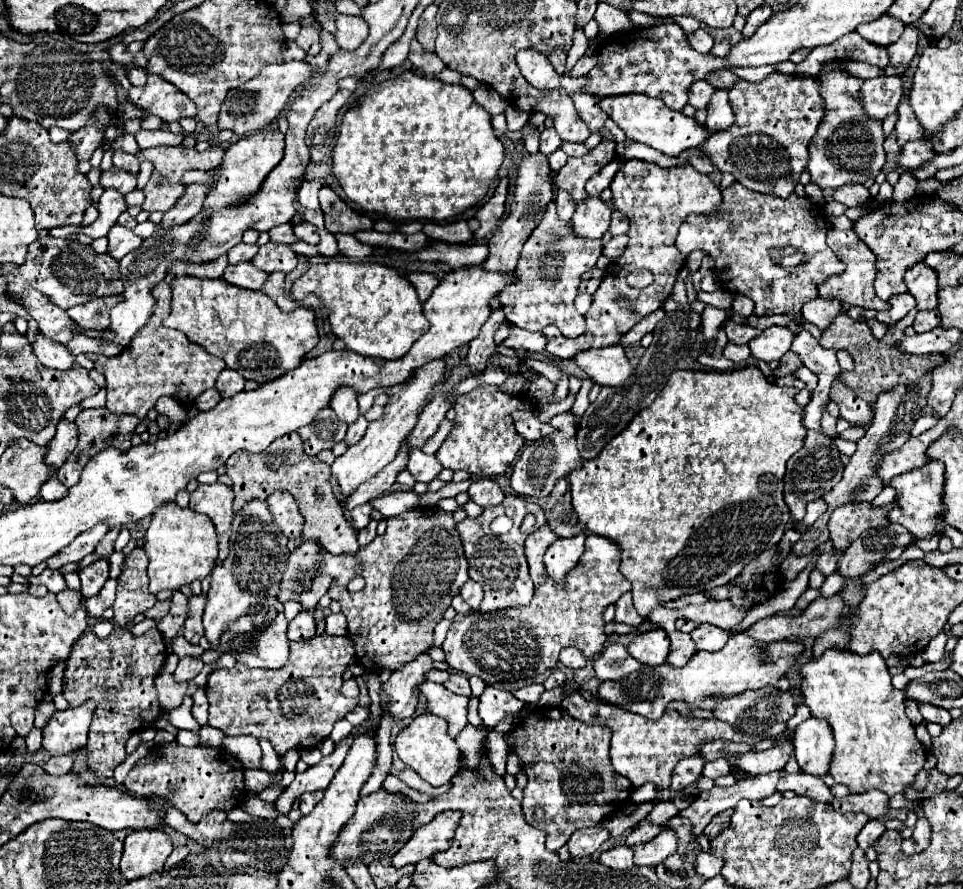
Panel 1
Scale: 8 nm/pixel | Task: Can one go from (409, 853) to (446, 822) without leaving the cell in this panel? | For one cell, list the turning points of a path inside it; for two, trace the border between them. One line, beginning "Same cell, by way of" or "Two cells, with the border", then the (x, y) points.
Same cell, by way of (424, 836)

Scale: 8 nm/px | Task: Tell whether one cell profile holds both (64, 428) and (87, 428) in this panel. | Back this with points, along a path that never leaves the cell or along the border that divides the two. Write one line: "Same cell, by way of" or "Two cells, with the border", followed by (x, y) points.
Two cells, with the border (54, 472), (64, 465), (68, 456), (76, 449), (78, 431), (74, 421)

